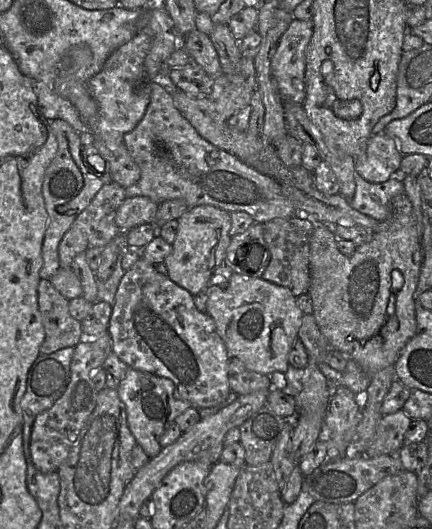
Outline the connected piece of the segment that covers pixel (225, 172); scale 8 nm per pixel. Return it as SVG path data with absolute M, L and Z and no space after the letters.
M161 80L152 81L146 112L137 126L124 135L123 143L141 172L140 179L125 188L126 198L146 196L158 204L181 199L189 208L212 205L229 213L244 211L255 223L262 224L297 214L277 180L201 137L177 109L170 89Z

